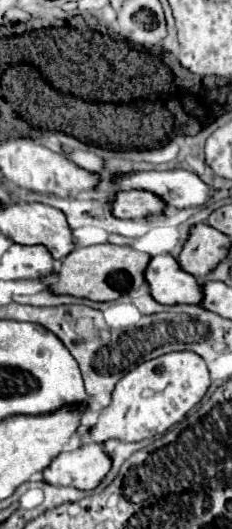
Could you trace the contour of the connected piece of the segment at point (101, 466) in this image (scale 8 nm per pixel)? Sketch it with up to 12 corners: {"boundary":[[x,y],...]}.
{"boundary":[[99,443],[59,453],[43,469],[49,485],[93,489],[111,469]]}

